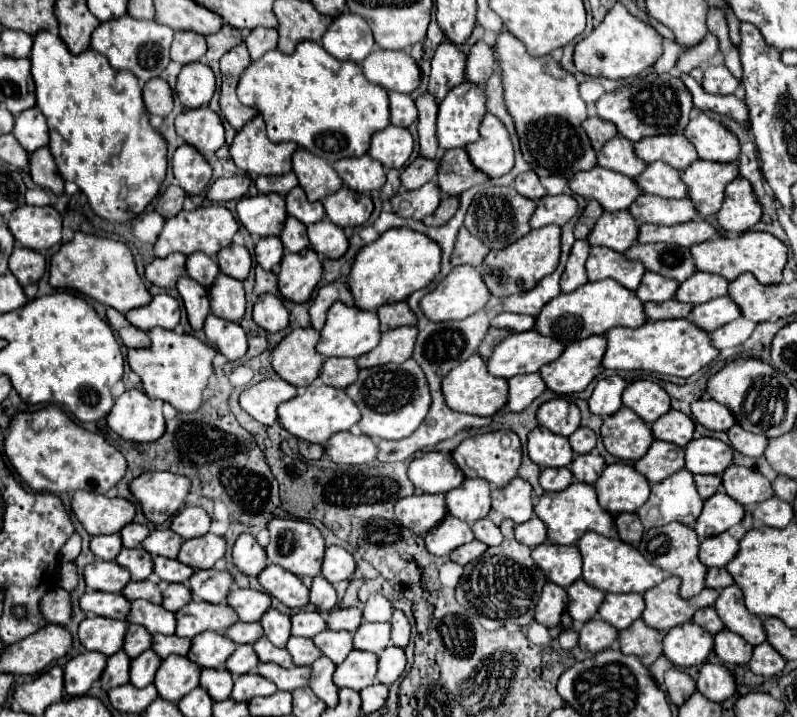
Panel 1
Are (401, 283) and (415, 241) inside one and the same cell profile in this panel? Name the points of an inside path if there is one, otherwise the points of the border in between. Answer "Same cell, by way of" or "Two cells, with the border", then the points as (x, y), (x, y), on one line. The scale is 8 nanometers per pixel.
Same cell, by way of (409, 261)

